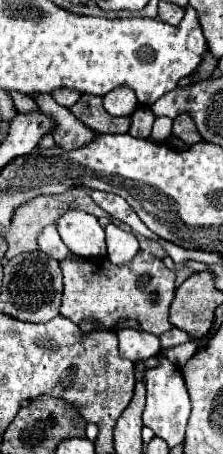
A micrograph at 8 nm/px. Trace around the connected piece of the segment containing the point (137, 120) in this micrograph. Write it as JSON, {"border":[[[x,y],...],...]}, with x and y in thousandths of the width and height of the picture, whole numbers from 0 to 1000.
{"border":[[[619,236],[601,249],[592,249],[592,275],[583,275],[583,297],[601,302],[637,302],[655,306],[673,297],[673,284],[682,284],[682,271],[691,271],[691,249],[673,236]]]}

